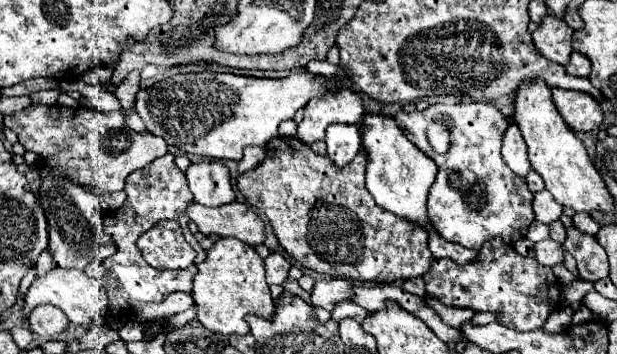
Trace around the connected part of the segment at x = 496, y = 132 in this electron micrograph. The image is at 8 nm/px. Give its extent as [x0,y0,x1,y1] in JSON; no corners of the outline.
[395,101,535,249]

